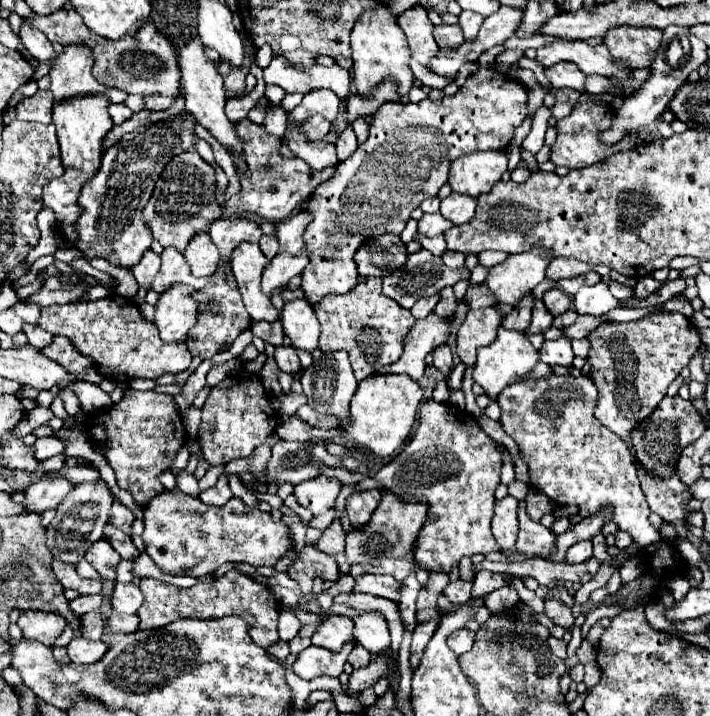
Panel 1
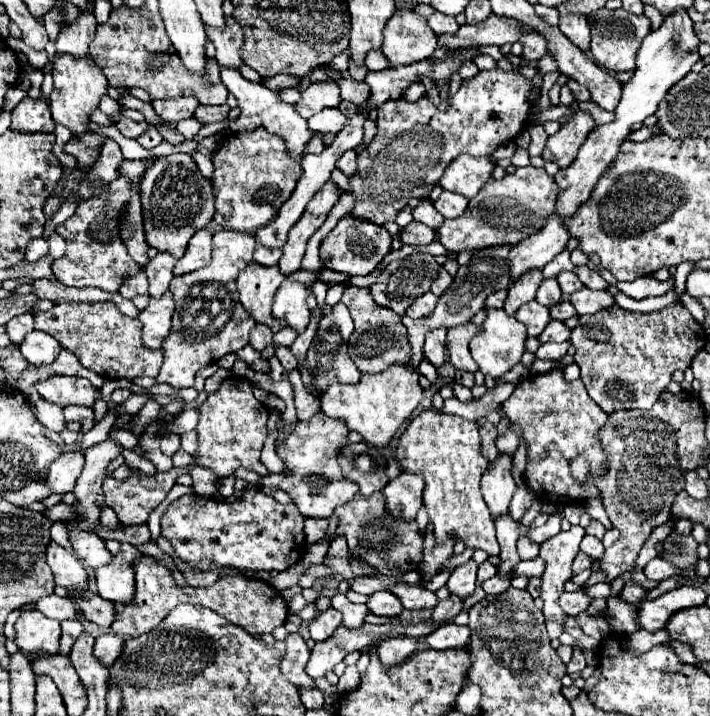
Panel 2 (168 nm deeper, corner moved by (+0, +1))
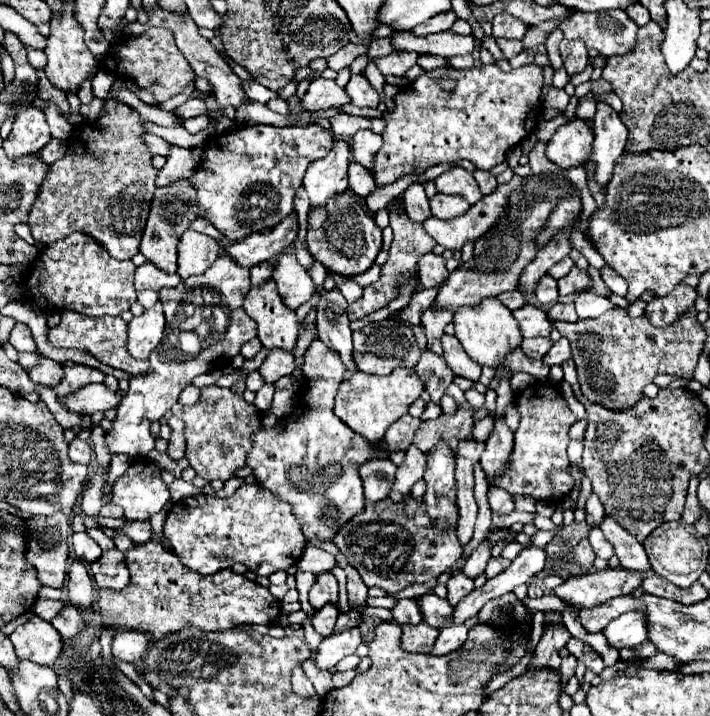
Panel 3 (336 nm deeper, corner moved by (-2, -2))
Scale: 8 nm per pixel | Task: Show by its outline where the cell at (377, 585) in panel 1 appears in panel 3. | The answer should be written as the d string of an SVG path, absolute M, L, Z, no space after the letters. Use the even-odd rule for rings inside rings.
M433 592L425 594L425 596L417 598L417 600L419 600L419 608L421 608L421 614L423 614L423 620L427 624L431 624L433 628L443 628L443 626L451 624L453 606L447 600L435 596Z

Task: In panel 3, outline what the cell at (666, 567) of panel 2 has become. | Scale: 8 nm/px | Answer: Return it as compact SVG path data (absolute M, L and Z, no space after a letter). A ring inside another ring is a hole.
M611 516L603 518L603 524L599 524L599 530L615 546L615 556L619 558L621 568L639 572L651 570L643 544L639 540L635 540L635 536L631 536L625 528L621 528Z

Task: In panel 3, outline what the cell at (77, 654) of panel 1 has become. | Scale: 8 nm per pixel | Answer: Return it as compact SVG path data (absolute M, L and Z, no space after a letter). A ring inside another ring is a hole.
M119 630L113 640L113 654L125 662L137 664L143 660L145 650L149 646L149 636L135 630Z

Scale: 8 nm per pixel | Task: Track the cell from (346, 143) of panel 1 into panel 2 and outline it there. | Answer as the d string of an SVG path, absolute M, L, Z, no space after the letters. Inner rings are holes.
M351 149L351 151L345 151L345 153L339 157L339 161L337 161L337 167L339 167L347 177L351 177L351 175L357 171L355 155L357 155L357 153Z

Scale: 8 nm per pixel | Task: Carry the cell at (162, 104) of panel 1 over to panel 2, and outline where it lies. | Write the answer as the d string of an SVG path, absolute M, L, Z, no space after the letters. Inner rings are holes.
M177 97L177 99L157 99L151 101L155 113L165 121L183 121L193 117L193 111L197 109L199 101L195 97Z

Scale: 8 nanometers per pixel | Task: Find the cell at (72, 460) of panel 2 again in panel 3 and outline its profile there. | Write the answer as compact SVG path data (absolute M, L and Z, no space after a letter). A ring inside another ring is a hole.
M73 438L73 442L69 444L69 456L73 462L79 462L79 464L89 464L89 458L91 458L91 444L87 440L81 440L81 438Z

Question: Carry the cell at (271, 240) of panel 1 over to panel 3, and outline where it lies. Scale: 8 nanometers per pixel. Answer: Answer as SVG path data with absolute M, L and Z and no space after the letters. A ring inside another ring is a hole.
M263 262L263 264L257 264L255 268L251 268L251 286L263 286L267 280L271 280L271 274L273 274L273 264L269 262Z

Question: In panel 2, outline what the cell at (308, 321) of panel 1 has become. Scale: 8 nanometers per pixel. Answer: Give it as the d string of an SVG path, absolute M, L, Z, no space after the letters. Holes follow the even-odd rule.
M283 281L275 293L273 315L279 319L285 319L293 331L303 333L311 321L311 313L305 299L307 299L305 285Z

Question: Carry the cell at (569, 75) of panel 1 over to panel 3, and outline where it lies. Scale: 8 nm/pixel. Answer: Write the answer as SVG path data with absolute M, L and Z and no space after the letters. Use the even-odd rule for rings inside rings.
M583 98L583 100L579 102L579 106L577 106L575 116L577 116L577 118L581 118L581 120L591 120L591 118L595 116L595 102L593 102L593 100Z

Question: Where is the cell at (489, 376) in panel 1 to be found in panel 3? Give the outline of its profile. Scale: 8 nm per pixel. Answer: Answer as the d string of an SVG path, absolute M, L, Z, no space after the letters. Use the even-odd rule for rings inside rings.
M493 296L485 298L475 308L459 308L459 312L455 312L453 324L455 324L455 336L459 338L459 342L465 348L465 352L475 362L479 362L481 366L491 366L491 368L501 366L505 354L511 352L513 348L517 348L521 344L521 340L523 340L521 334L519 334L519 324L513 318L511 310L505 308Z

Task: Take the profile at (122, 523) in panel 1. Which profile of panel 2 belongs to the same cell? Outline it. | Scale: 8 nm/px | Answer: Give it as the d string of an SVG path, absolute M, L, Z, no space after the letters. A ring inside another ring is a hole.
M121 543L121 551L115 555L111 565L105 565L95 571L97 593L103 599L113 603L129 603L135 593L135 577L133 577L133 561L141 557L141 551L131 543Z

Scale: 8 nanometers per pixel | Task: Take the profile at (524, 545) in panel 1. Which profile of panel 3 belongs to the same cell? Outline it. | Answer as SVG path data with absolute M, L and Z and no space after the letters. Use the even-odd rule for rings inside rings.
M515 496L515 510L523 510L523 512L535 512L535 500L531 496Z

